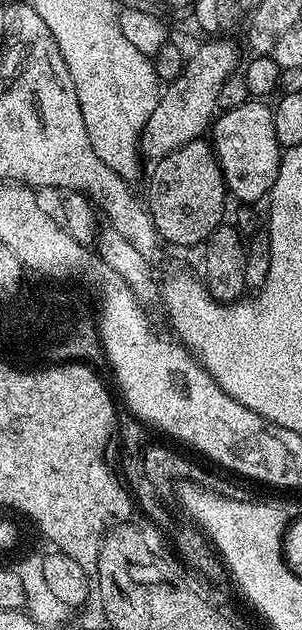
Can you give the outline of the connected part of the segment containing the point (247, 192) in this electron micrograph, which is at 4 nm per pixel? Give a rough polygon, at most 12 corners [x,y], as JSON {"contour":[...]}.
{"contour":[[250,98],[210,128],[224,186],[241,204],[271,193],[282,149],[272,108]]}

